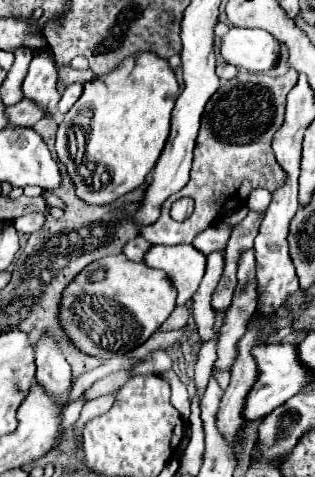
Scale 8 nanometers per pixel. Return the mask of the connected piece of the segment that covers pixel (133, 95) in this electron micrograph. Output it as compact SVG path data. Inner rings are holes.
M138 52L124 58L110 72L84 82L82 96L64 114L56 132L56 154L66 164L72 182L76 184L76 194L88 204L110 204L118 196L138 188L150 170L156 166L158 156L170 134L170 114L178 98L180 84L168 60L154 52Z

